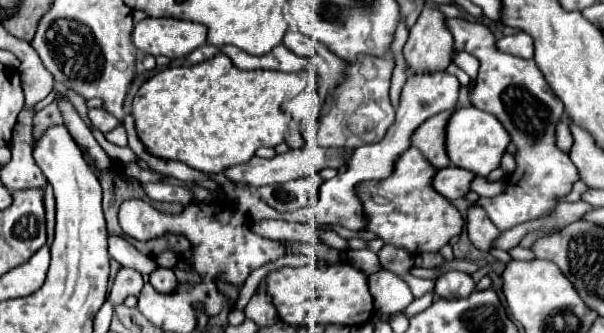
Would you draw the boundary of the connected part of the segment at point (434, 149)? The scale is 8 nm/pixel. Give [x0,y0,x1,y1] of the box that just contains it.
[412,111,452,169]

